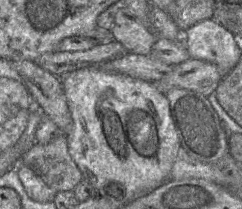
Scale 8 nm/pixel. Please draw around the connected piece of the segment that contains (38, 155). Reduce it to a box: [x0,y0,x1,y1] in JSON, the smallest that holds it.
[19,134,83,191]

